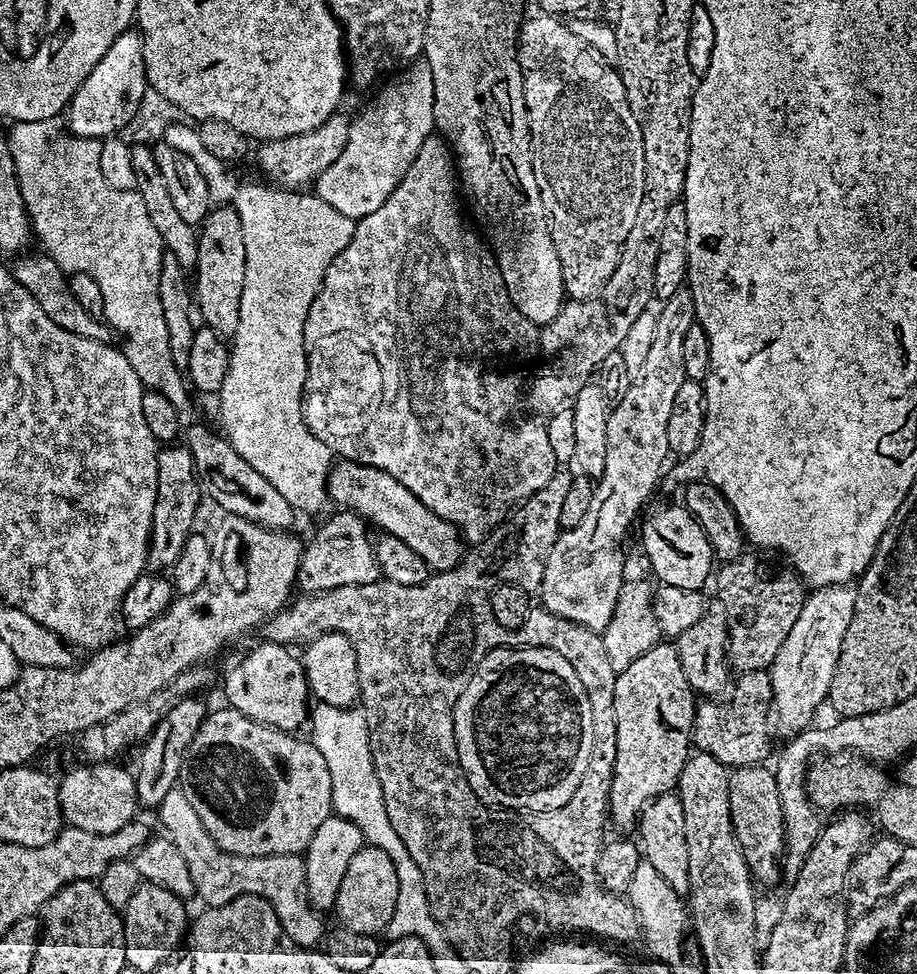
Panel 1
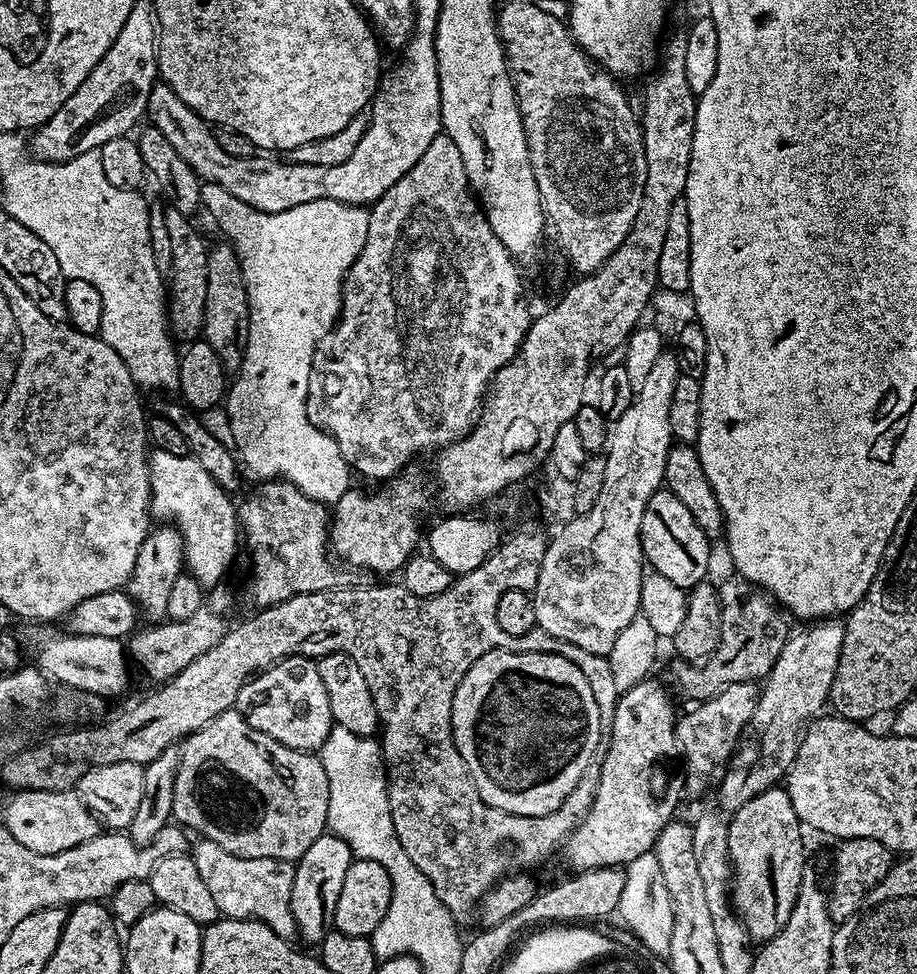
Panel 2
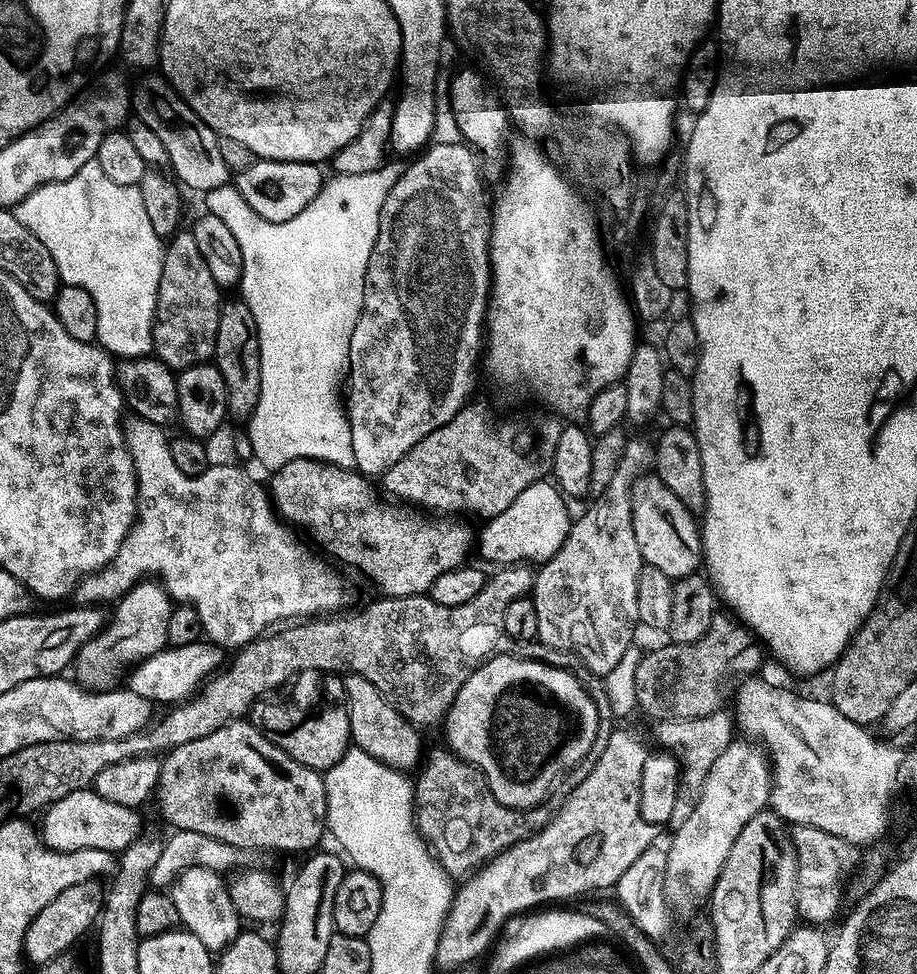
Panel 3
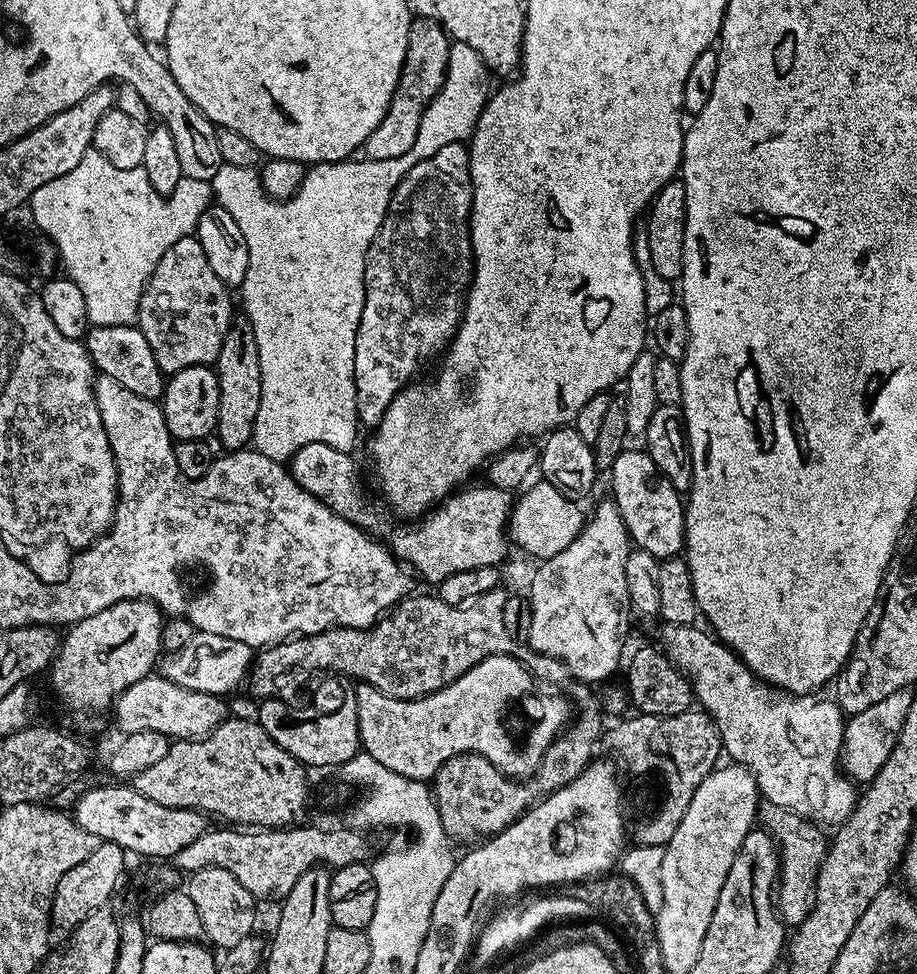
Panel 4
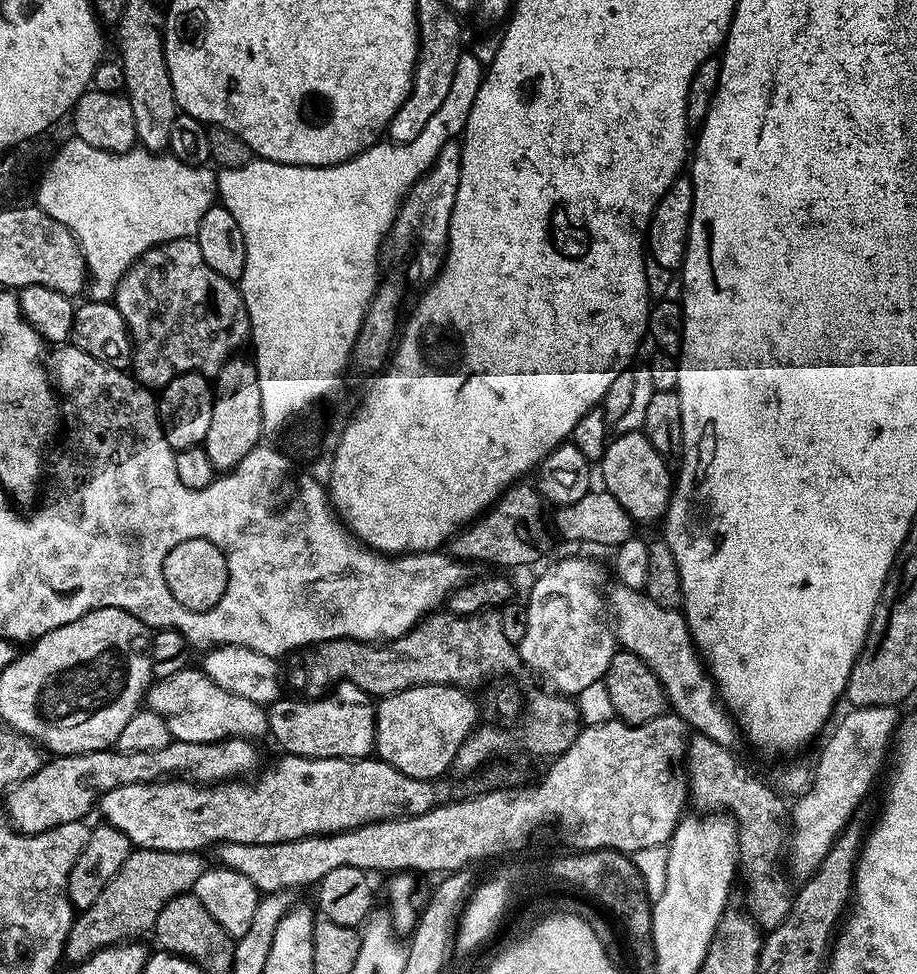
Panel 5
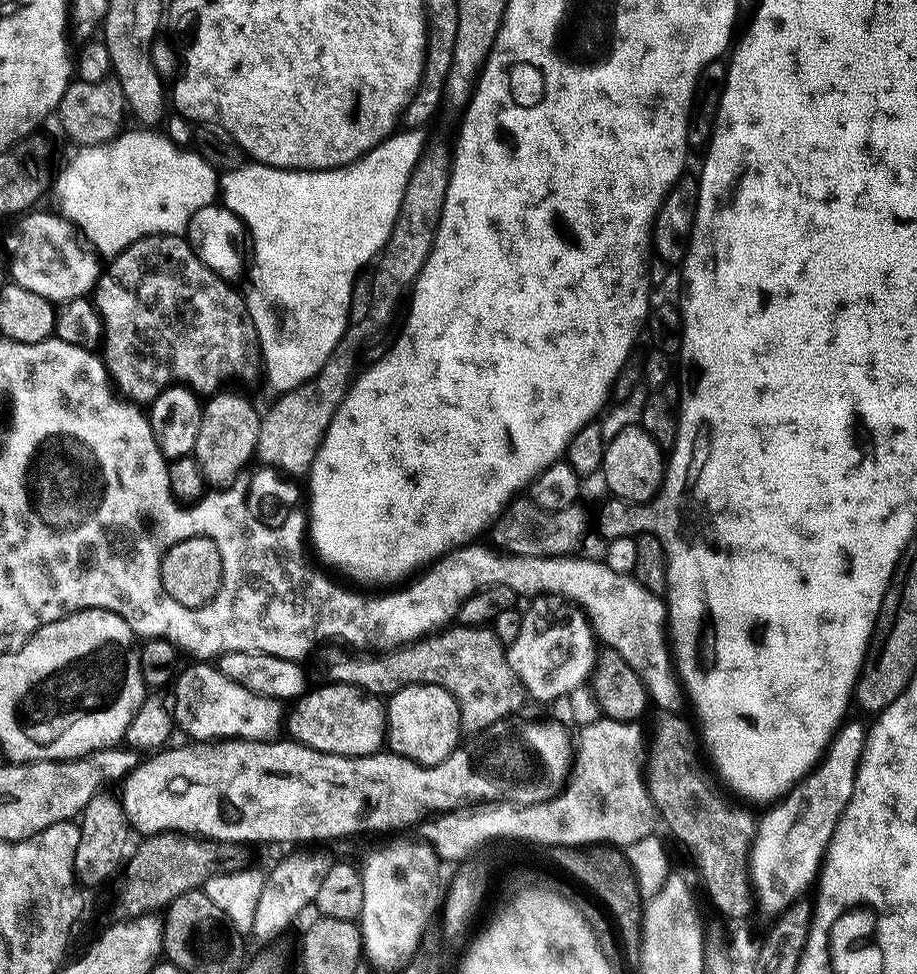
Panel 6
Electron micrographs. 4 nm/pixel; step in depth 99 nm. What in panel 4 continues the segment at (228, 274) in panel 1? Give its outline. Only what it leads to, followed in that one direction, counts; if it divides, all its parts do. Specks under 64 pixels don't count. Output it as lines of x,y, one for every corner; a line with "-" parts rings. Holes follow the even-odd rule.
233,319
214,367
218,378
218,418
215,439
220,439
224,450
247,449
252,444
252,431
254,422
258,418
258,406
262,398
262,366
258,358
258,342
254,338
254,330
249,320

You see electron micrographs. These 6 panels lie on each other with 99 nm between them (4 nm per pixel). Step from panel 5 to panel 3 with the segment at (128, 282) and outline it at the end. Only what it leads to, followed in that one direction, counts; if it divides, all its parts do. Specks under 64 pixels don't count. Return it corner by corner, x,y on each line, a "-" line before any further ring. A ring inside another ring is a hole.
180,230
167,241
162,262
162,278
156,299
156,319
152,322
152,352
173,370
189,368
191,364
202,364
213,359
216,351
216,330
222,303
221,285
214,282
214,274
206,267
206,258
198,250
191,231

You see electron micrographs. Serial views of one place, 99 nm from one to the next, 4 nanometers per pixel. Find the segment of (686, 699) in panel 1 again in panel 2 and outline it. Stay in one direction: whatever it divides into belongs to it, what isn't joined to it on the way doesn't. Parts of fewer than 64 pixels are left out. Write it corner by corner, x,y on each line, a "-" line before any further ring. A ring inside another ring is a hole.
647,678
620,694
620,701
614,710
614,726
610,746
600,765
600,781
594,794
594,802
584,815
578,827
562,845
564,860
576,872
586,872
595,868
619,868
634,862
642,854
653,851
658,834
664,825
673,819
676,808
676,796
672,790
665,791
662,798
657,798
651,788
651,774
661,762
663,756
677,751
676,721
678,711
672,705
673,697
653,678

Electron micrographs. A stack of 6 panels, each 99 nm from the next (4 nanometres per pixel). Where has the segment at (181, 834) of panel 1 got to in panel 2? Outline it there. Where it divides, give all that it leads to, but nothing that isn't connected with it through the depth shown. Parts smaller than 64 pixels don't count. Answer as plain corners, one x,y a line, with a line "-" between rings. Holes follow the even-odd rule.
200,838
191,845
190,855
202,882
210,889
214,897
214,906
218,906
221,917
230,920
260,920
278,938
289,942
297,939
294,922
294,910
290,906
290,894
294,886
296,873
293,861
274,858
238,858
222,850
214,842

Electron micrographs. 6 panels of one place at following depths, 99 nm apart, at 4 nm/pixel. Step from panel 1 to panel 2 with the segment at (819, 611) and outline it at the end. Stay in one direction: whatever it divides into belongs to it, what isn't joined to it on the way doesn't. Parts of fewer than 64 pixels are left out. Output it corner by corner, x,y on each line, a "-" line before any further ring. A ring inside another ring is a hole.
825,618
801,628
804,629
797,636
796,633
789,635
784,643
778,662
774,662
771,674
759,689
756,707
751,709
736,751
723,769
720,804
727,810
740,808
742,802
748,802
754,794
777,787
787,777
806,725
821,715
823,704
829,703
844,625
839,619

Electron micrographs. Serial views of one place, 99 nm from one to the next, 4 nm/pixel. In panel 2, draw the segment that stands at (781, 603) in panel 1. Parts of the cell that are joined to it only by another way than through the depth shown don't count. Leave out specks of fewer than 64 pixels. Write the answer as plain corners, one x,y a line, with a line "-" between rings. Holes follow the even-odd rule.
743,578
719,585
720,645
699,666
692,662
676,662
672,668
675,695
684,700
701,702
719,697
731,684
751,684
763,681
772,672
778,654
782,654
790,629
779,616
777,605
763,591
757,590

